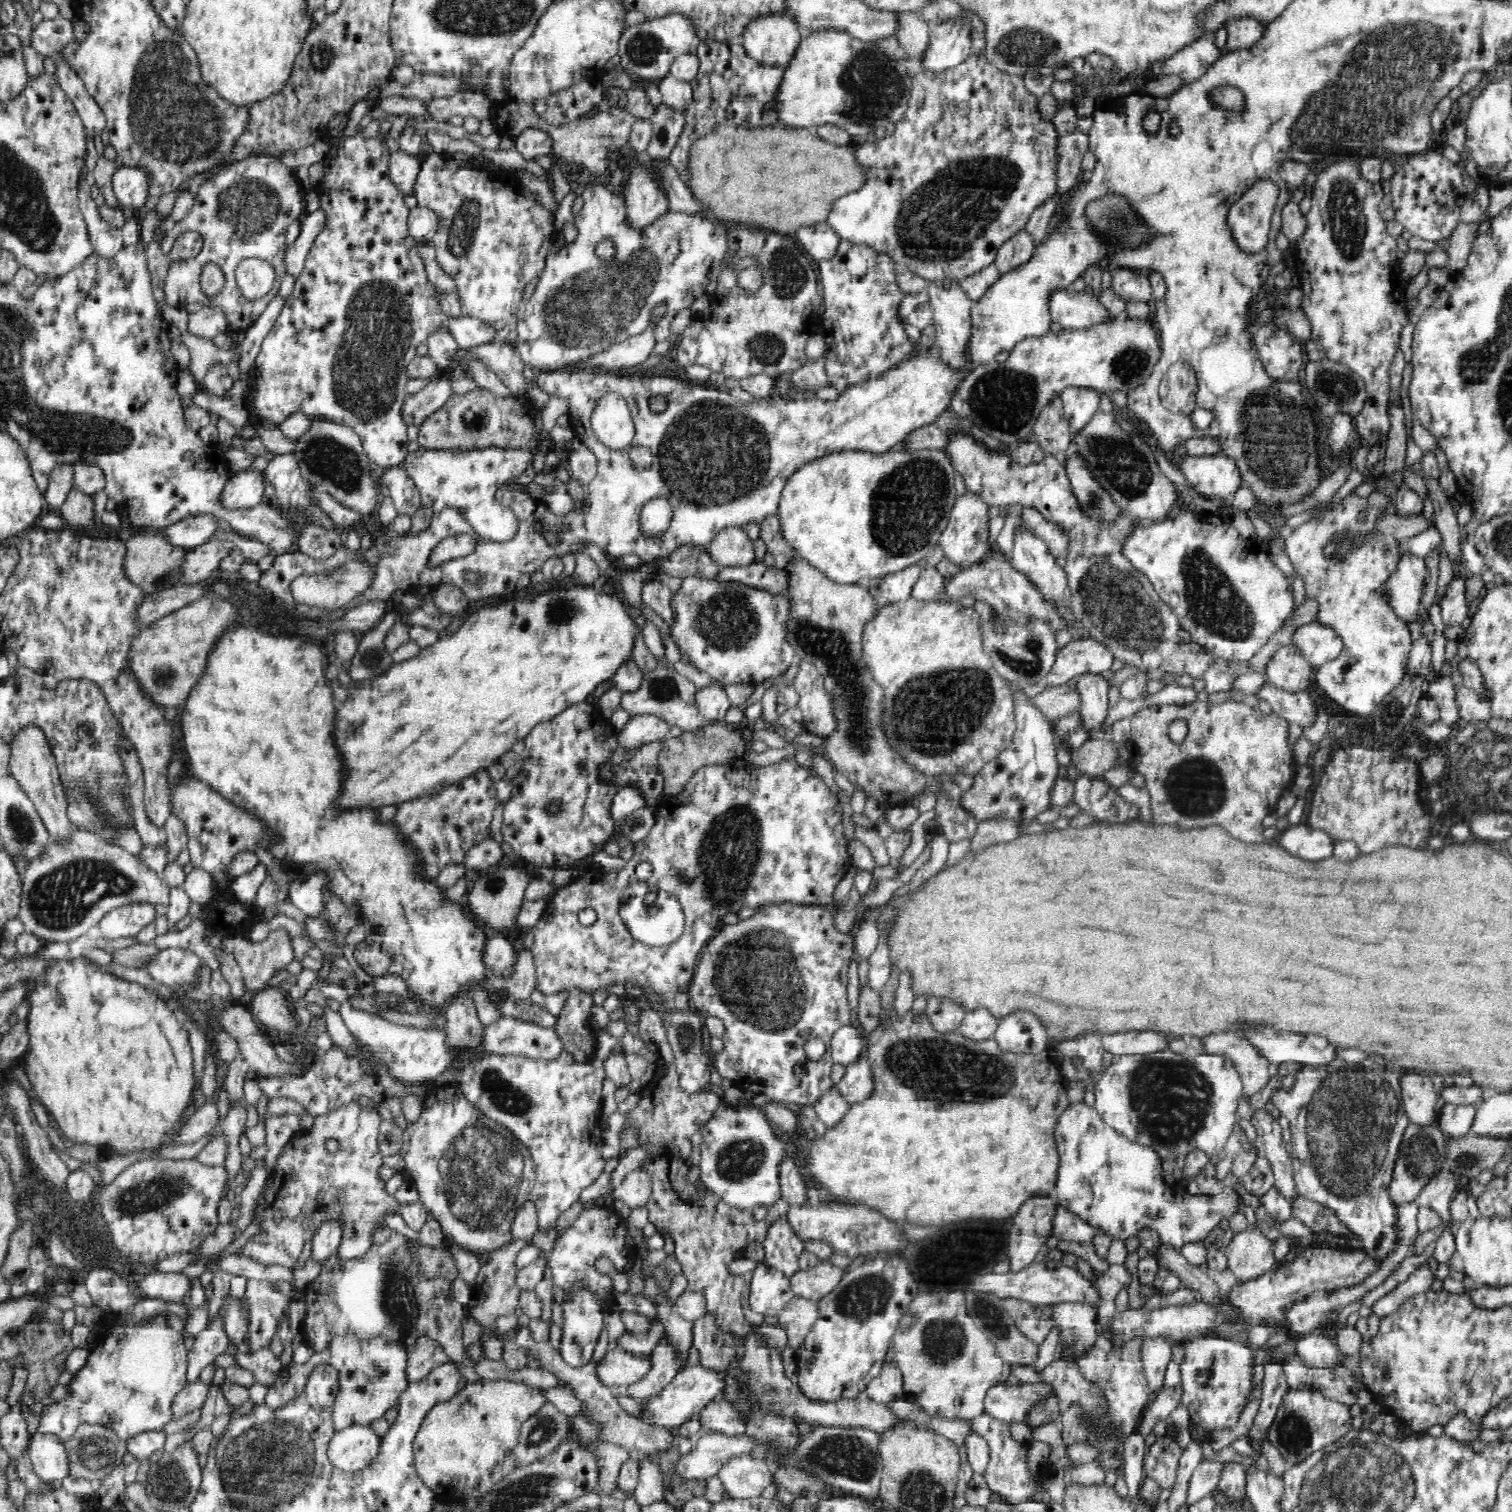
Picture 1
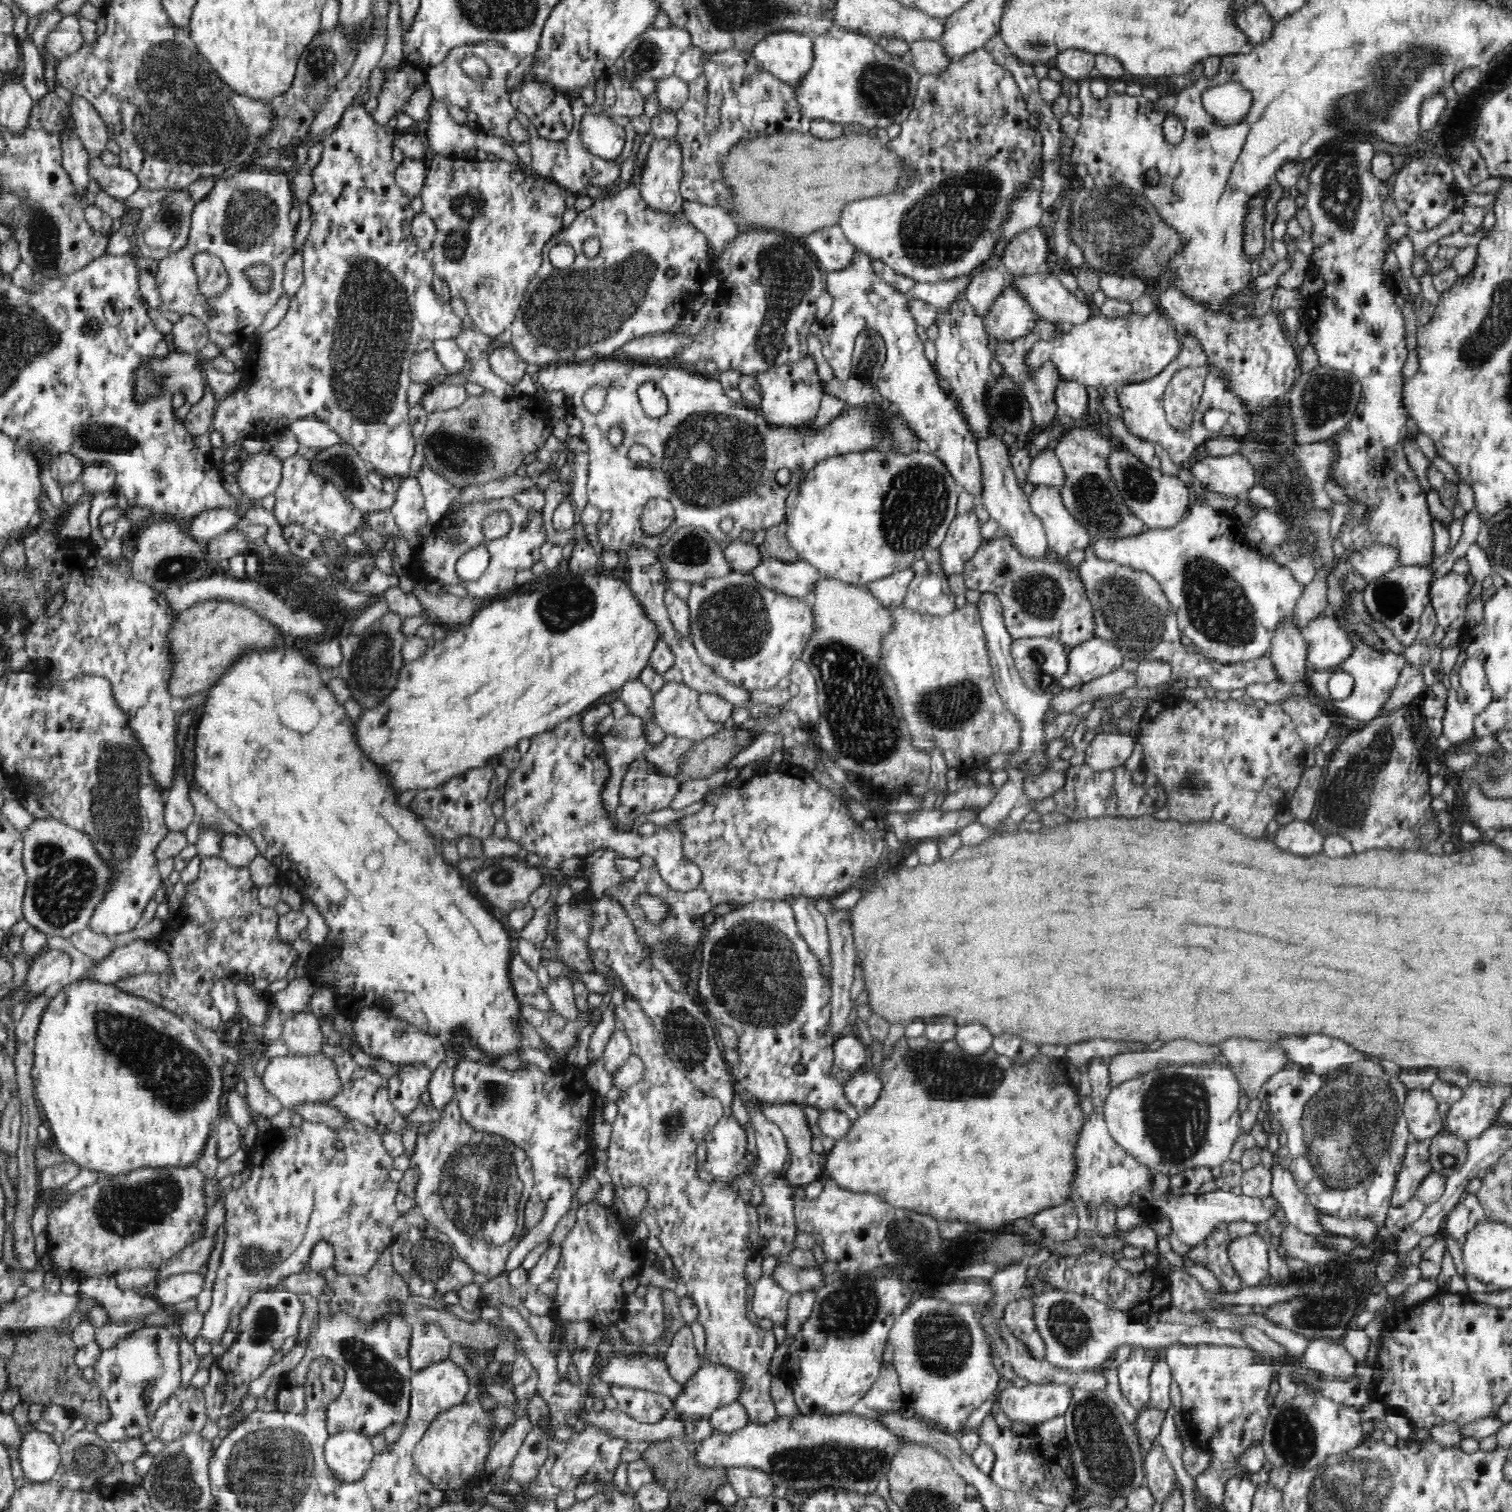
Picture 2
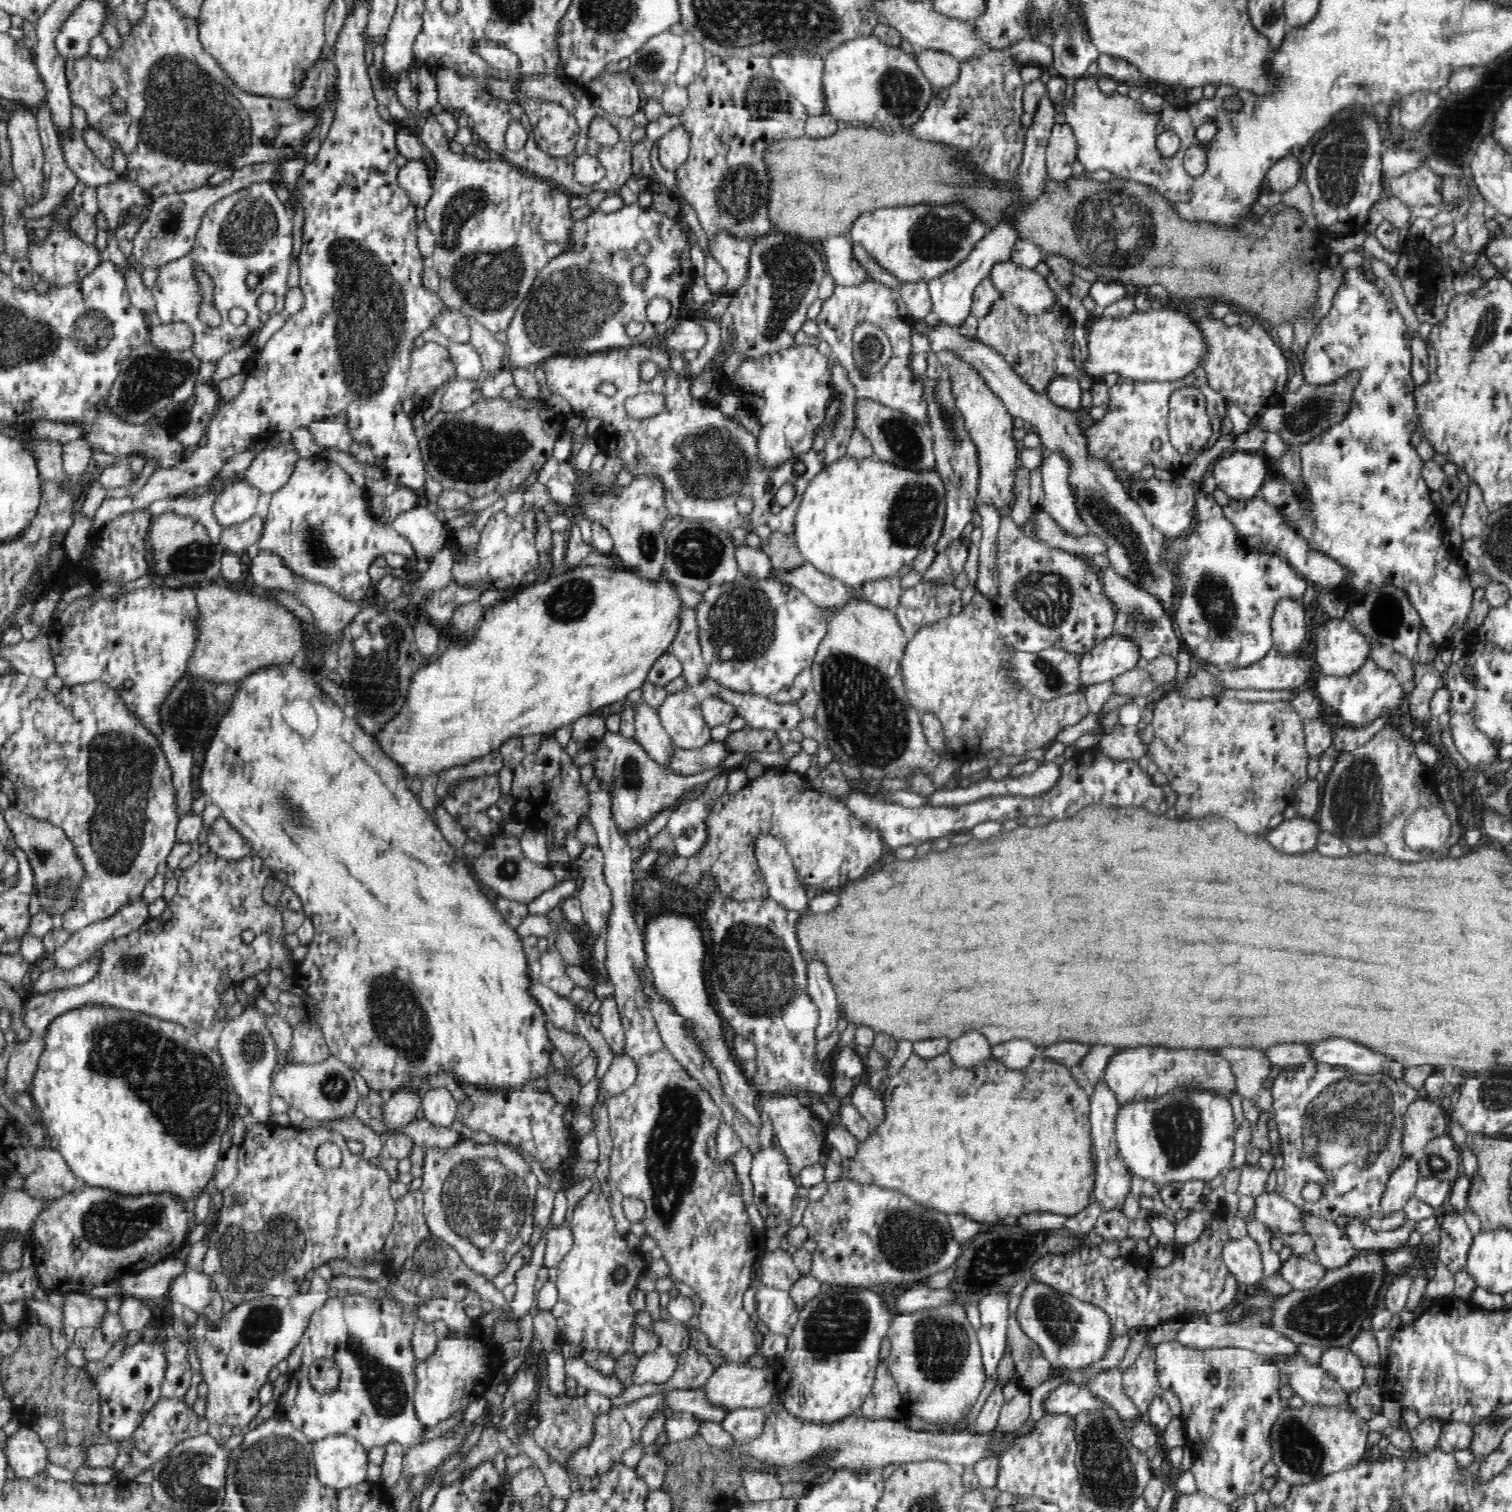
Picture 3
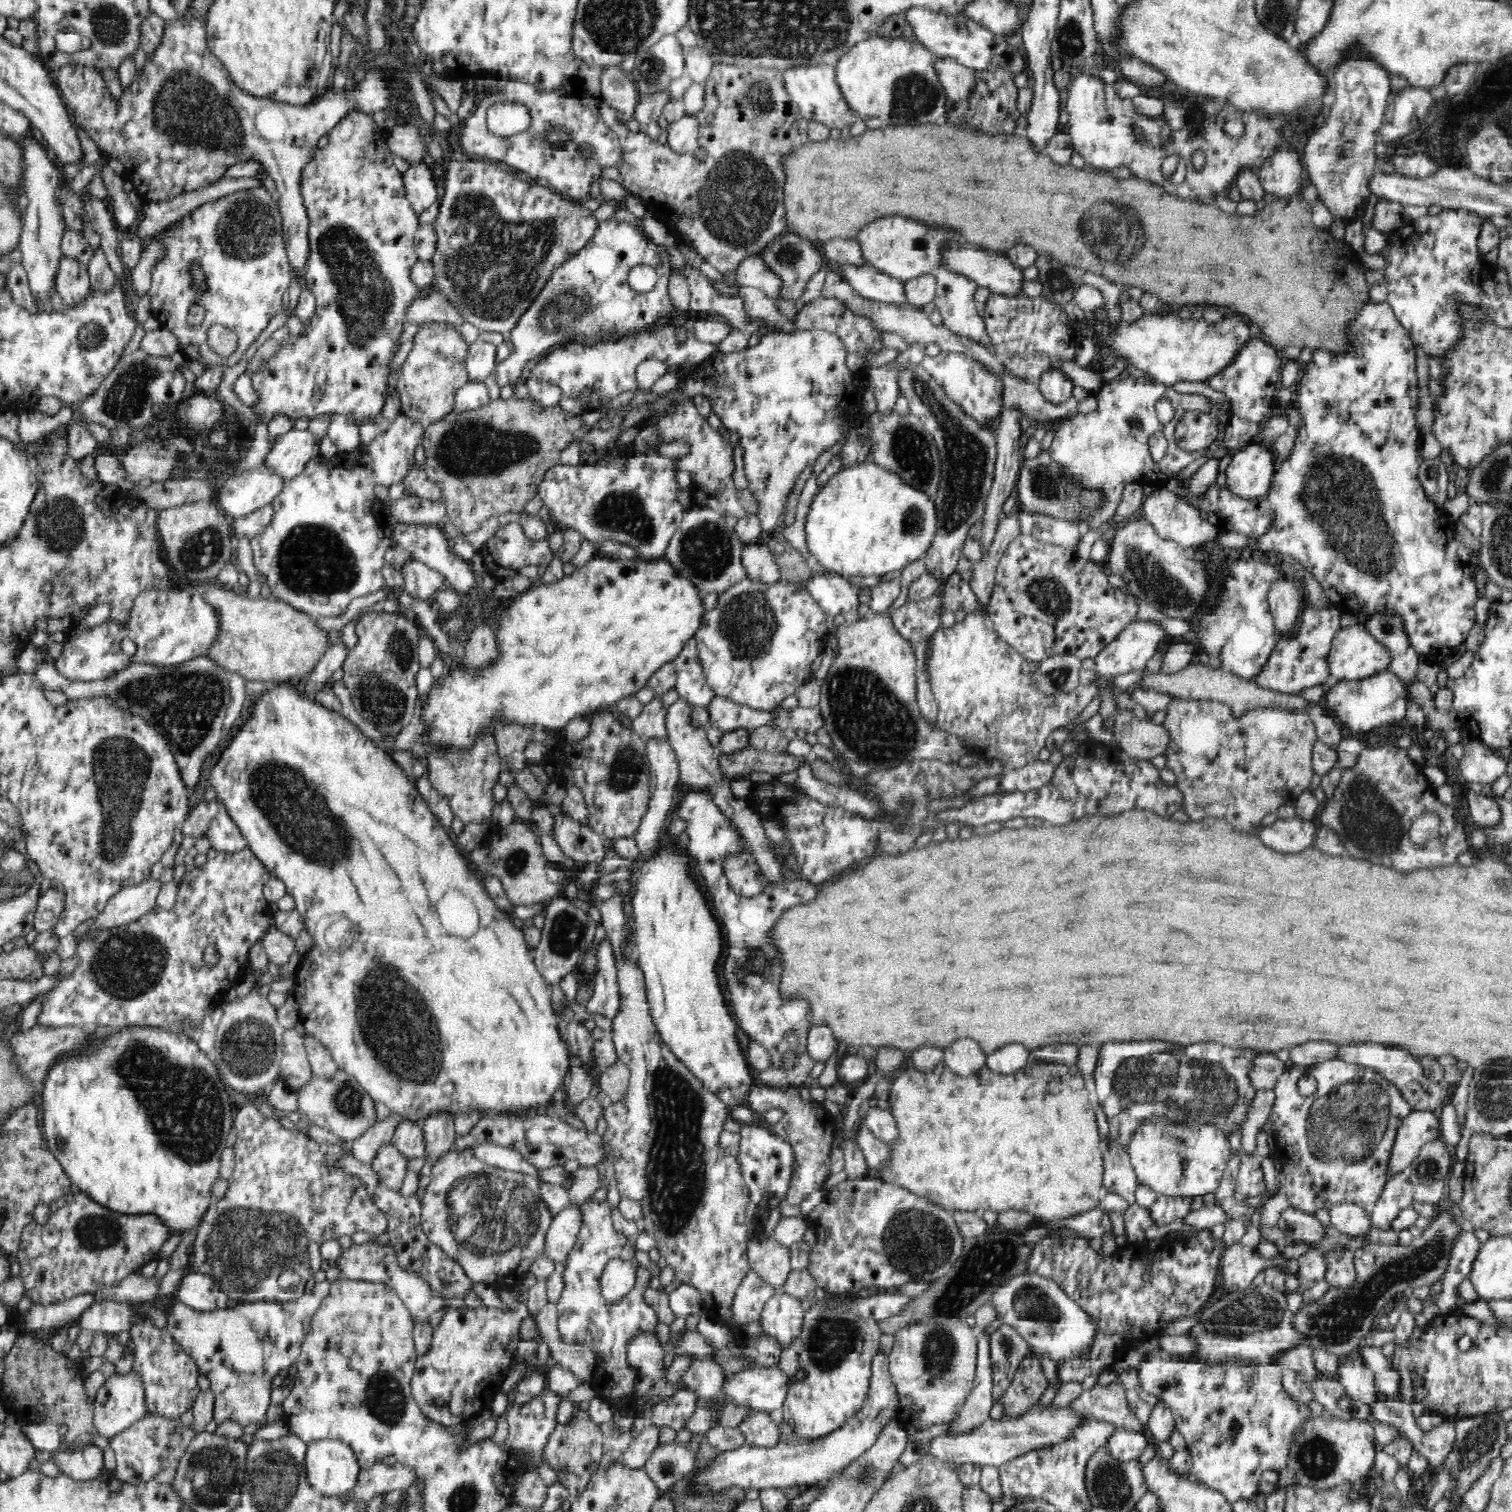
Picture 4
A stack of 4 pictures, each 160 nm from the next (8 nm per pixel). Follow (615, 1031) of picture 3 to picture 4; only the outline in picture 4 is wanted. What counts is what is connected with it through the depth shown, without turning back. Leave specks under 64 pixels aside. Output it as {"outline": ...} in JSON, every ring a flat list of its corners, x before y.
{"outline":[[607,940,600,942,598,951,598,970,592,981,593,996,586,1004,589,1013,600,1014,602,1018,613,1022,620,1009,620,990,615,976,615,960,610,943]]}

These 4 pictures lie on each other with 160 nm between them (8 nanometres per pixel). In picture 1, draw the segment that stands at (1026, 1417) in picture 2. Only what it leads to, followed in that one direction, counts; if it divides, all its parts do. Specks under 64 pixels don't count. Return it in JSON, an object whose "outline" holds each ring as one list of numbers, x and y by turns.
{"outline":[[1002,1382,987,1390,983,1398,983,1413,1013,1425,1019,1431,1027,1408,1050,1393,1050,1384,1012,1386]]}

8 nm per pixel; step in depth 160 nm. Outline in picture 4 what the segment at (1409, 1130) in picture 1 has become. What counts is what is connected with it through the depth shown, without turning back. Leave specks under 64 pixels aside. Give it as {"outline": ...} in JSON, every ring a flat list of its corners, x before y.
{"outline":[[1405,1171,1390,1174,1382,1195,1370,1212,1373,1225,1384,1231,1390,1230,1394,1218,1414,1202,1415,1186]]}

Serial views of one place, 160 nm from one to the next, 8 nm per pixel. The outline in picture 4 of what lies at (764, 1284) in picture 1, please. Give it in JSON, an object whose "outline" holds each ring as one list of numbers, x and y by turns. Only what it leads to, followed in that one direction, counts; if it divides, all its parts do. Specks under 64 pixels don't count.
{"outline":[[776,1288,764,1303,759,1321,764,1332,776,1338,780,1345,786,1346,802,1332,804,1313,804,1304,782,1289]]}

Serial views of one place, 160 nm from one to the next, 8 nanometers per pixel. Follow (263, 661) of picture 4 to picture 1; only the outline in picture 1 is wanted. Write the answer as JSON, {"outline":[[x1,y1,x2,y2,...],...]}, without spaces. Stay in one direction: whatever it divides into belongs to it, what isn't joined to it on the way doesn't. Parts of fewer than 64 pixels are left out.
{"outline":[[210,586,201,597,140,628,126,651,127,670,143,695,158,709,178,708,185,703,190,689,202,674,214,641,238,617,238,612,228,602,214,600]]}

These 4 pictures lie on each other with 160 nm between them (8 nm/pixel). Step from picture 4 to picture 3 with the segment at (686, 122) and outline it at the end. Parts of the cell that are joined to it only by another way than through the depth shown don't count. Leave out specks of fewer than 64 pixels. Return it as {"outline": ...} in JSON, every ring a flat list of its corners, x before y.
{"outline":[[679,124,658,139,658,164,676,174,678,168,689,156,689,138,687,132]]}

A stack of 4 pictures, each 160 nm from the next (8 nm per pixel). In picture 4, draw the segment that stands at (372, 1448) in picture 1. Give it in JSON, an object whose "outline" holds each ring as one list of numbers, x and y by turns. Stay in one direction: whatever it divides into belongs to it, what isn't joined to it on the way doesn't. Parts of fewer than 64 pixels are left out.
{"outline":[[317,1440,307,1444,304,1455,308,1481,324,1495,348,1493,358,1484,361,1467,349,1444]]}

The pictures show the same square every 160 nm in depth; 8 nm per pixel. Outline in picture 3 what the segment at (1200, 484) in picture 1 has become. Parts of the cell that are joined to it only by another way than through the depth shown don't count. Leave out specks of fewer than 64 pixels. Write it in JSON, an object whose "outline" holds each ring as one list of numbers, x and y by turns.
{"outline":[[1232,452,1230,456,1215,461,1211,469,1218,490,1233,500,1258,495,1262,483,1275,472,1273,464,1262,452]]}

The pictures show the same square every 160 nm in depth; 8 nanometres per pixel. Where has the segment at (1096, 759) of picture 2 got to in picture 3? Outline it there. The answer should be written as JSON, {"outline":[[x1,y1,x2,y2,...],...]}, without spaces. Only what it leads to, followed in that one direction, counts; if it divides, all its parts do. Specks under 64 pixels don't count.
{"outline":[[1118,724,1110,731,1099,738,1097,750,1102,755,1118,762,1128,759,1138,761,1146,756,1148,748,1142,742,1137,726]]}

